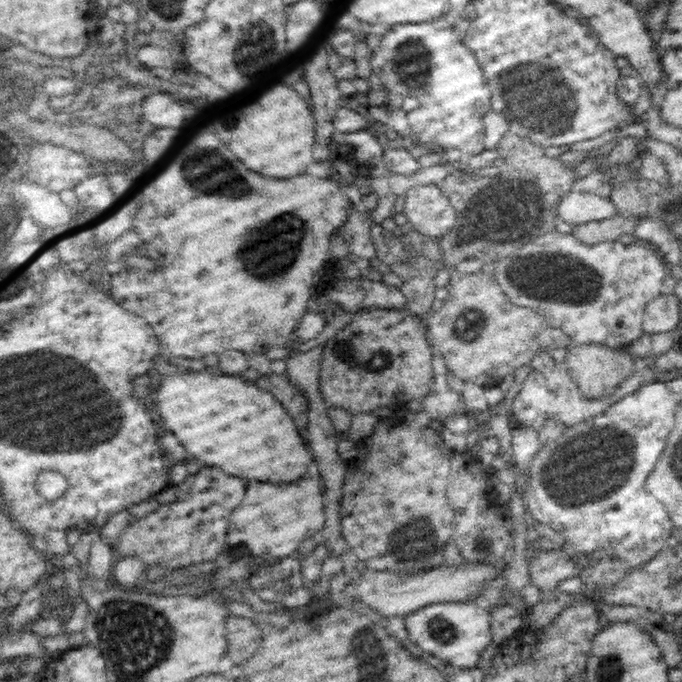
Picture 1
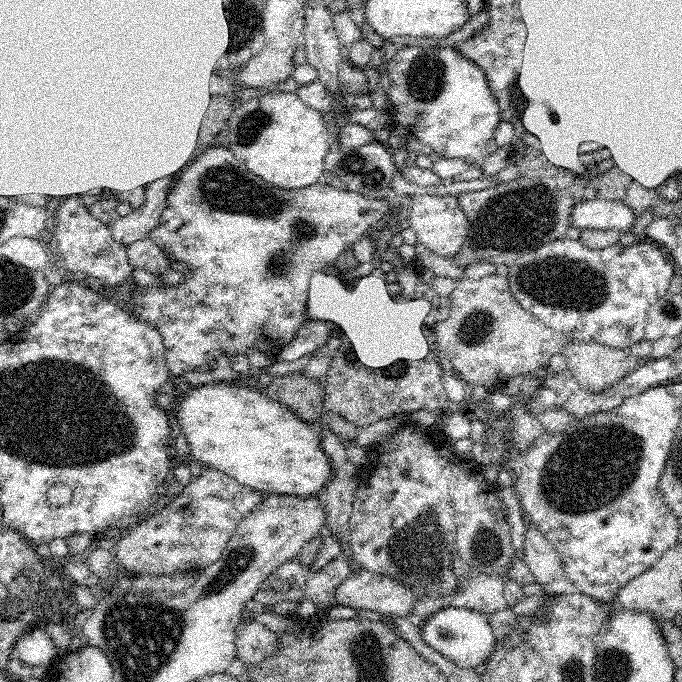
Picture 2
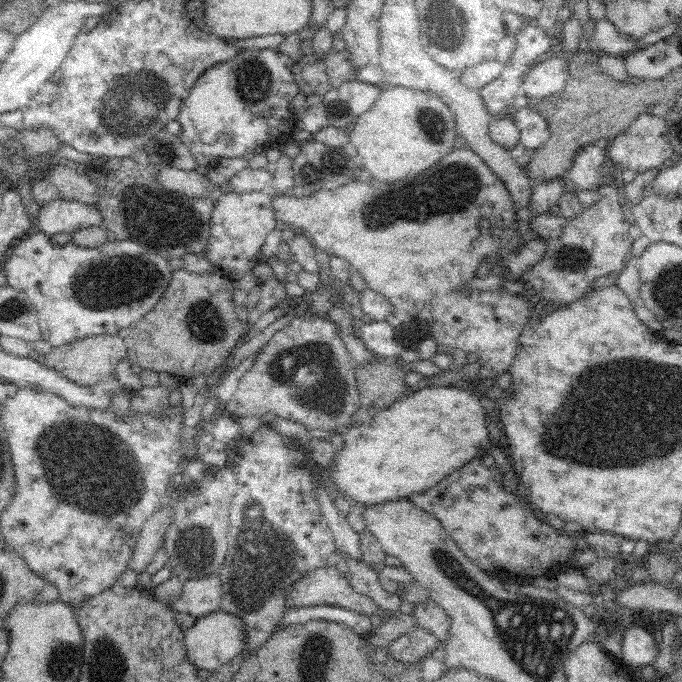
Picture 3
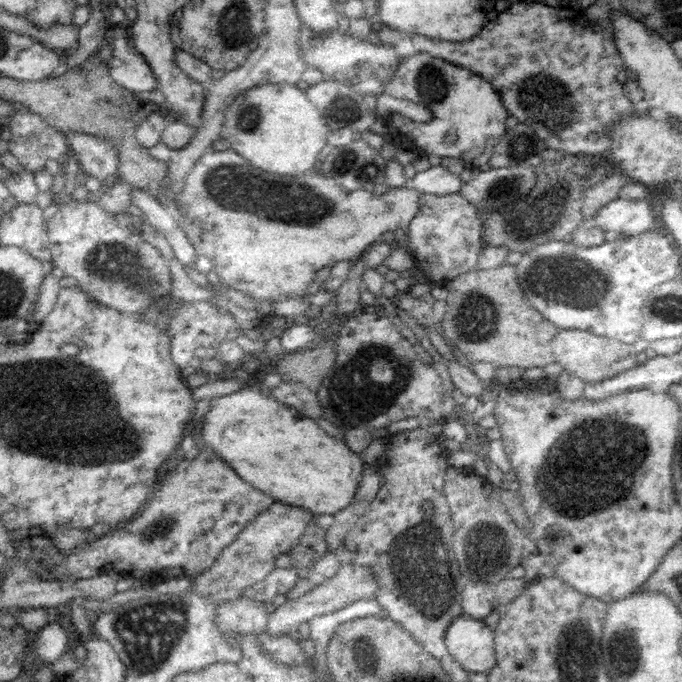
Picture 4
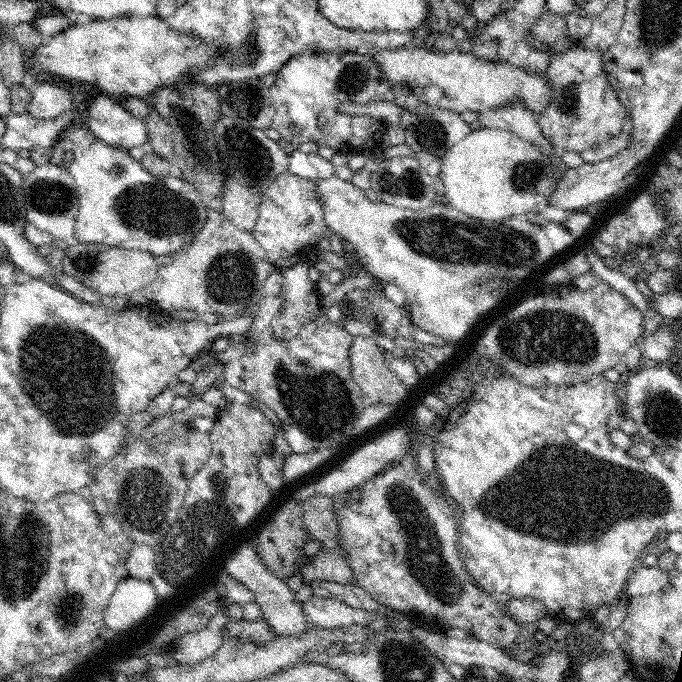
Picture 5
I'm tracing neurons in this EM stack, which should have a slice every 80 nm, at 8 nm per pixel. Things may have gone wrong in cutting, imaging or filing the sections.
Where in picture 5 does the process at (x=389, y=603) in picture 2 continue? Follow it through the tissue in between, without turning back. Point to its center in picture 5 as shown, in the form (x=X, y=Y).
(x=283, y=613)

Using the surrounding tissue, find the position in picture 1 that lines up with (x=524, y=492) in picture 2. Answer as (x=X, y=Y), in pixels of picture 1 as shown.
(x=521, y=489)

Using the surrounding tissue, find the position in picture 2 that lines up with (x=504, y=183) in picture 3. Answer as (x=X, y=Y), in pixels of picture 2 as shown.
(x=177, y=183)

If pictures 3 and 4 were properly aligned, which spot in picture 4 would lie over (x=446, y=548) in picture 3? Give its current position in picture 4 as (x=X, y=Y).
(x=235, y=548)

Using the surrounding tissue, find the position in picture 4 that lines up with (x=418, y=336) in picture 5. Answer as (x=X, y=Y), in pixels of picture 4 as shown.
(x=291, y=299)

